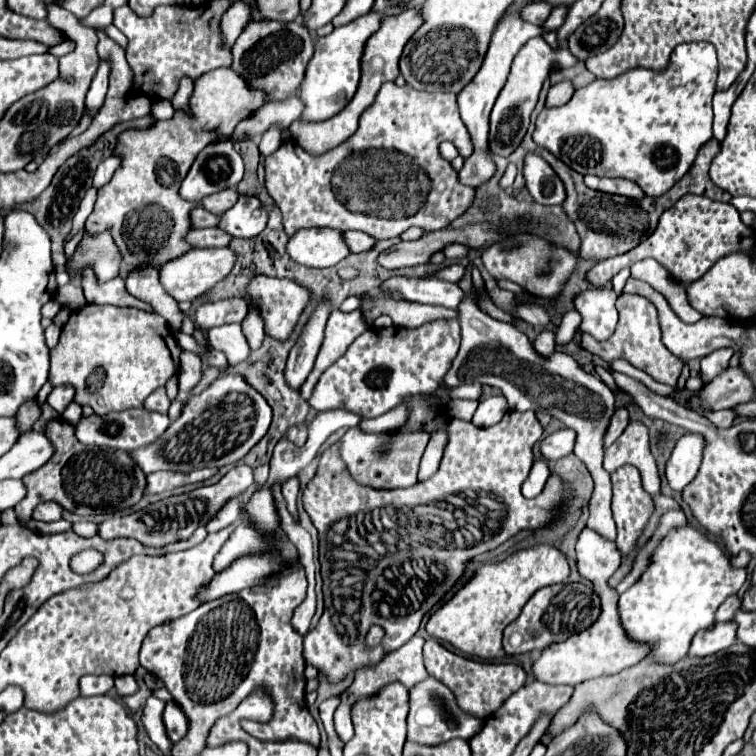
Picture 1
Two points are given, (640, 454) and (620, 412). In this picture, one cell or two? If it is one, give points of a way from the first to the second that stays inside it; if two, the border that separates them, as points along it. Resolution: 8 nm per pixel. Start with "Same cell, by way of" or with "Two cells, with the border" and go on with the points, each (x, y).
Two cells, with the border (604, 449), (608, 449), (619, 438), (619, 435), (623, 433), (625, 427), (627, 427), (628, 422), (630, 420)

